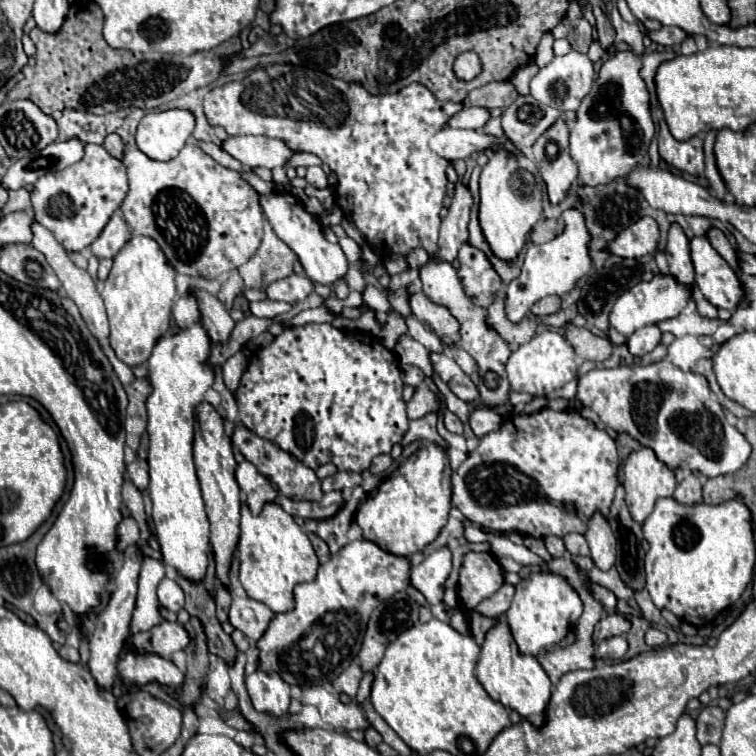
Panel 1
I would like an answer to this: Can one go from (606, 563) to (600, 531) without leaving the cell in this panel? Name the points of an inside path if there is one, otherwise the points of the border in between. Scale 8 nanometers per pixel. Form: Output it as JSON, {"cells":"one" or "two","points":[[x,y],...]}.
{"cells":"one","points":[[606,547]]}

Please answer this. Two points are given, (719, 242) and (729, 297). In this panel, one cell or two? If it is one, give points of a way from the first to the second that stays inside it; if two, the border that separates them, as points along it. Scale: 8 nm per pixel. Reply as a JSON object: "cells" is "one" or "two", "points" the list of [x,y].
{"cells":"two","points":[[705,237],[711,244],[711,247],[729,263],[733,271],[742,277]]}

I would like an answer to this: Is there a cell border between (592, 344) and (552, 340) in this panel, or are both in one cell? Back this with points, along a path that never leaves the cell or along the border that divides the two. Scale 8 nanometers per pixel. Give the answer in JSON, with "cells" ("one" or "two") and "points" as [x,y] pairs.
{"cells":"two","points":[[561,330],[565,339],[573,346],[576,358],[580,363]]}

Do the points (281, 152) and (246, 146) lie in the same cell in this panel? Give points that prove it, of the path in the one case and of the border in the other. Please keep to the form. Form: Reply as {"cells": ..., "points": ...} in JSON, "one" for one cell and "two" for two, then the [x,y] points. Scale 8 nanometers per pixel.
{"cells":"one","points":[[263,154]]}

